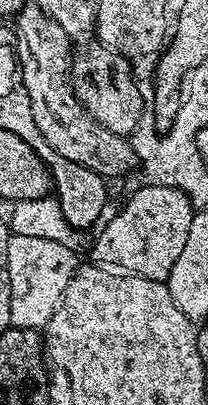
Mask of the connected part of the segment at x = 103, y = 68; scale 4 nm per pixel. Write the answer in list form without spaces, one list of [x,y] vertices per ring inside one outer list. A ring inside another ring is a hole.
[[[103,43],[88,44],[80,52],[80,60],[73,59],[70,64],[70,83],[74,94],[79,98],[80,105],[88,111],[90,118],[106,130],[128,138],[139,126],[143,118],[146,105],[145,93],[141,85],[137,84],[128,59],[121,52],[113,48],[105,48]],[[141,92],[141,93],[140,93]]]

